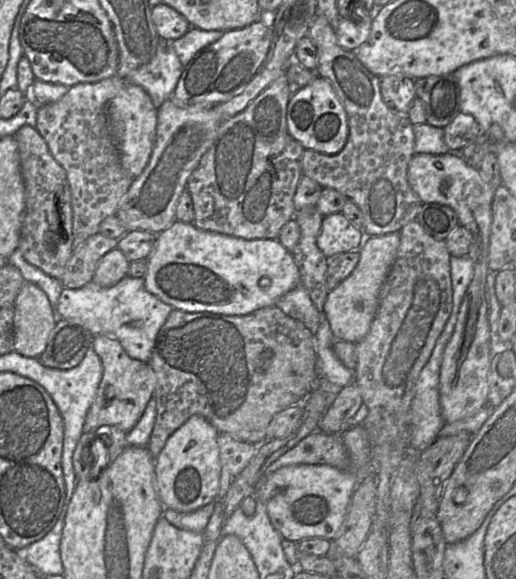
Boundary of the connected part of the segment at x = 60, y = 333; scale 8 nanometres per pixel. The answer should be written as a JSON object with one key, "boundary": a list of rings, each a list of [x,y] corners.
{"boundary":[[[61,319],[51,332],[47,346],[38,359],[46,367],[61,370],[74,368],[84,359],[94,336],[81,323]]]}

